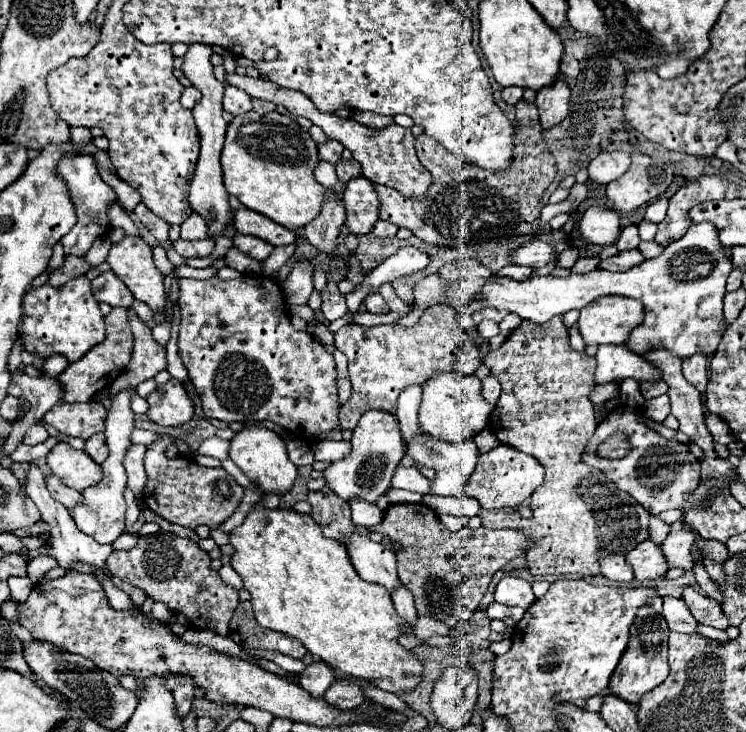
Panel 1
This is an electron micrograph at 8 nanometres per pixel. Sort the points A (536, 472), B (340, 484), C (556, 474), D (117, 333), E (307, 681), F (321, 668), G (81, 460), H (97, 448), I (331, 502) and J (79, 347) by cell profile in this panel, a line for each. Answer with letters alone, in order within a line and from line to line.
A
B
C
D
E F
G
H
I
J

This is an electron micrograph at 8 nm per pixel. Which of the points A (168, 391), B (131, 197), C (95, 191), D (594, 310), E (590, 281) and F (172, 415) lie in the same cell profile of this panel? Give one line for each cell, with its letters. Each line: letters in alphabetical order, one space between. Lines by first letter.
A F
B
C
D
E

